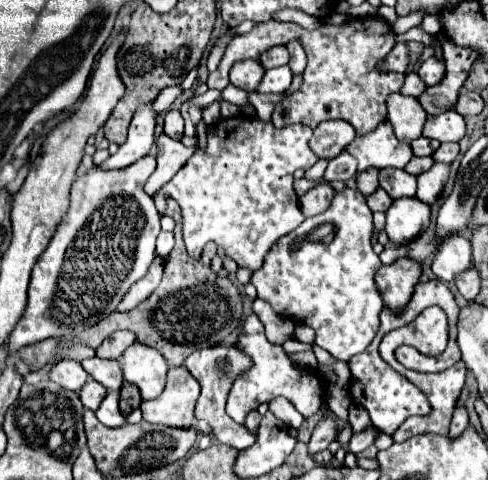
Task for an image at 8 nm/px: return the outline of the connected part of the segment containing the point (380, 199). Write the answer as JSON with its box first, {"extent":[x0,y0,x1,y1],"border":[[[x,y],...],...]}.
{"extent":[367,188,393,212],"border":[[[377,188],[377,192],[367,196],[367,204],[373,212],[387,212],[389,206],[393,204],[391,196],[387,196],[387,192],[383,192],[383,188]]]}

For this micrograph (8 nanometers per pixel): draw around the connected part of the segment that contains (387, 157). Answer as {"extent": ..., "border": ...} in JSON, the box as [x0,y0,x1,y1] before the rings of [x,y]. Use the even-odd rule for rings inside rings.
{"extent":[347,122,413,172],"border":[[[381,122],[373,132],[365,136],[357,136],[347,152],[357,158],[357,172],[367,168],[405,168],[405,164],[413,158],[411,146],[395,138],[389,122]]]}

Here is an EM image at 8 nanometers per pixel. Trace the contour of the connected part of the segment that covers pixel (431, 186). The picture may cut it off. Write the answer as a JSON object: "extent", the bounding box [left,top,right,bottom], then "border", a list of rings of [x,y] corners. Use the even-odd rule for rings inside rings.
{"extent":[417,164,449,204],"border":[[[435,164],[431,170],[417,176],[417,198],[425,204],[433,204],[443,192],[447,180],[449,180],[449,166]]]}

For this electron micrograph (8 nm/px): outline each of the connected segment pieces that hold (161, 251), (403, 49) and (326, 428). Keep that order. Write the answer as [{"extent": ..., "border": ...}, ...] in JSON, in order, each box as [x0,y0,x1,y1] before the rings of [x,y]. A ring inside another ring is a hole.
[{"extent":[157,232,175,258],"border":[[[161,232],[161,234],[157,236],[157,254],[165,258],[165,256],[171,252],[173,244],[175,244],[173,232]]]},{"extent":[379,44,407,72],"border":[[[397,44],[397,46],[379,62],[379,70],[405,72],[405,68],[407,68],[407,44]]]},{"extent":[309,418,337,456],"border":[[[331,418],[321,420],[315,426],[315,430],[313,430],[313,436],[311,436],[311,442],[309,442],[309,454],[313,456],[313,454],[325,450],[335,438],[337,438],[337,424],[335,424],[335,420],[331,420]]]}]

